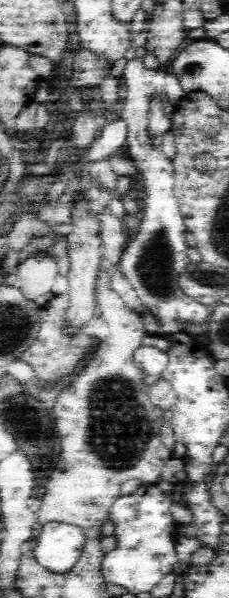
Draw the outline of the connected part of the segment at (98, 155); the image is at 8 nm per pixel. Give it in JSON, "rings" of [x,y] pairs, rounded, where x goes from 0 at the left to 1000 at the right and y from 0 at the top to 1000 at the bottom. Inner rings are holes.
{"rings":[[[441,199],[441,216],[432,216],[432,229],[415,232],[406,246],[354,263],[362,266],[362,276],[389,269],[389,273],[415,273],[415,269],[467,269],[476,259],[520,259],[546,253],[546,239],[555,239],[555,222],[563,222],[563,212],[546,206],[546,199],[511,199],[493,206],[467,206]]]}

